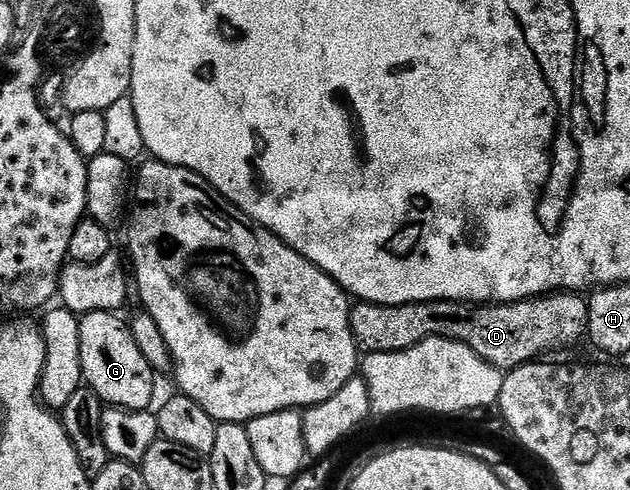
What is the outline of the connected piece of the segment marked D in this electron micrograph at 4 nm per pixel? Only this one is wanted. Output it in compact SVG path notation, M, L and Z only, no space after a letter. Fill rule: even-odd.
M560 291L541 297L531 297L527 301L514 301L508 305L476 305L461 301L426 301L408 305L374 305L359 301L351 307L351 330L356 345L364 354L377 352L405 352L430 337L447 337L460 341L480 356L485 363L502 371L510 371L538 362L546 353L554 349L567 349L581 342L587 335L589 323L588 298L575 291Z

